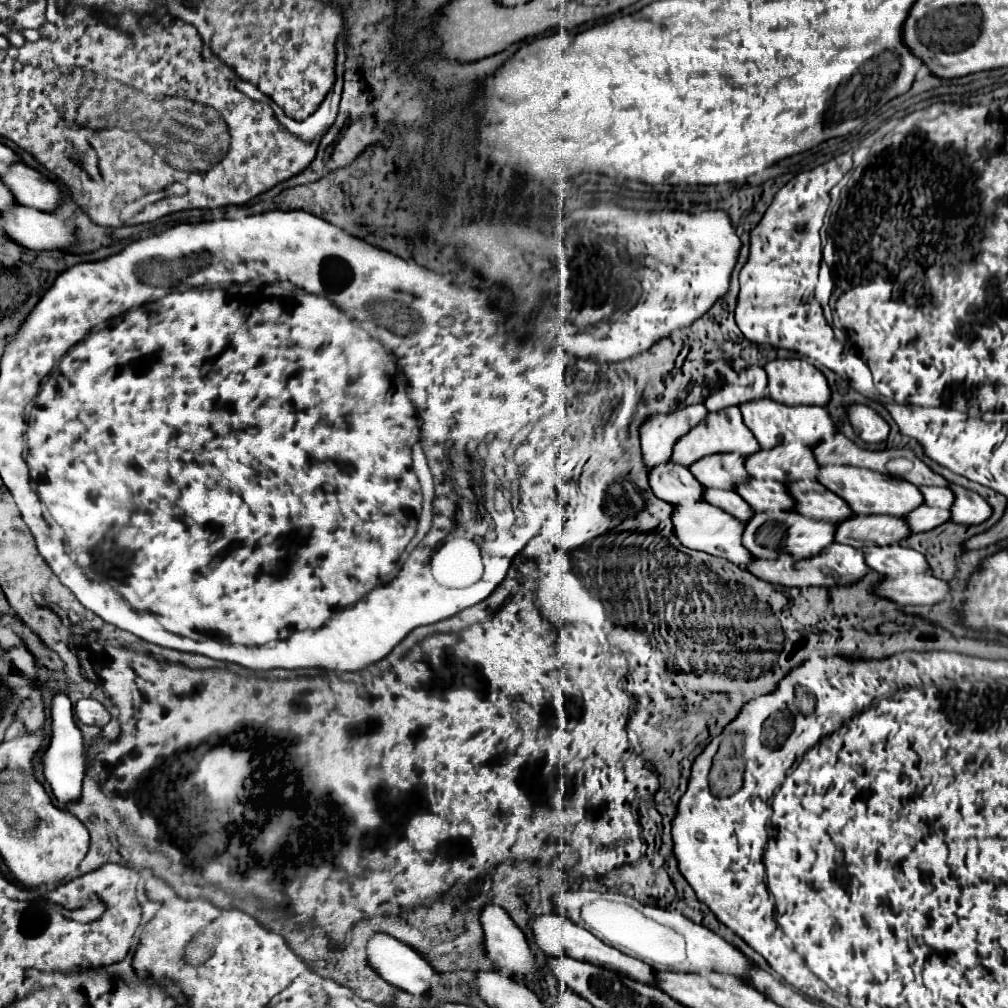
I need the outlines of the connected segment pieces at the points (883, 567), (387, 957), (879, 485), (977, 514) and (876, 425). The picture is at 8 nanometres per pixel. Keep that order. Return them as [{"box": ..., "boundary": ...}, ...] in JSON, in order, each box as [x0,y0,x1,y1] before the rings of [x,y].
[{"box":[863,544,927,576],"boundary":[[[893,544],[891,548],[863,548],[867,566],[881,576],[907,574],[907,572],[927,572],[927,560],[923,554]]]},{"box":[367,934,437,996],"boundary":[[[373,934],[367,942],[367,962],[369,966],[391,986],[397,986],[413,996],[423,996],[431,990],[431,986],[437,982],[437,972],[431,968],[431,964],[409,944],[399,942],[397,938],[389,934]]]},{"box":[819,466,923,516],"boundary":[[[819,466],[819,484],[823,484],[827,490],[835,492],[839,498],[843,498],[853,514],[891,514],[891,516],[905,516],[907,512],[915,510],[923,504],[923,496],[911,482],[885,476],[873,470],[855,468],[855,466]]]},{"box":[947,484,991,524],"boundary":[[[947,484],[947,488],[955,492],[955,504],[951,504],[951,520],[959,524],[981,524],[991,516],[991,506],[979,494],[957,484]]]},{"box":[847,404,889,442],"boundary":[[[863,404],[847,406],[847,420],[851,422],[859,438],[865,442],[881,442],[889,434],[887,422],[869,406]]]}]

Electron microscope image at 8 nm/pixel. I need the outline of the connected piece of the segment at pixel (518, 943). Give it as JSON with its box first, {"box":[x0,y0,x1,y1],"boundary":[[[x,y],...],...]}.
{"box":[479,904,535,980],"boundary":[[[489,904],[481,910],[479,918],[485,936],[485,948],[495,968],[501,974],[513,978],[527,980],[529,976],[533,976],[535,964],[527,938],[521,928],[509,918],[509,914],[503,908]]]}

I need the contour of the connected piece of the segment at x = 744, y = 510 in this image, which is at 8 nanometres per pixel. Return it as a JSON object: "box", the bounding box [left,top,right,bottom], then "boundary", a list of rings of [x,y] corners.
{"box":[703,486,751,524],"boundary":[[[703,486],[703,498],[709,504],[715,504],[717,508],[723,508],[725,512],[729,512],[731,516],[735,516],[737,520],[741,520],[743,524],[751,518],[751,506],[735,492],[731,490],[717,490],[717,488],[707,488]]]}

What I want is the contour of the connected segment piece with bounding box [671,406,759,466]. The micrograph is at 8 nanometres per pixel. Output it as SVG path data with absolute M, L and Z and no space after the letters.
M723 408L723 412L707 412L707 416L699 422L699 426L691 428L687 436L681 436L675 442L675 452L671 454L673 462L689 466L699 460L703 454L717 454L717 452L739 452L741 456L749 456L759 450L759 444L751 430L743 424L739 408Z

